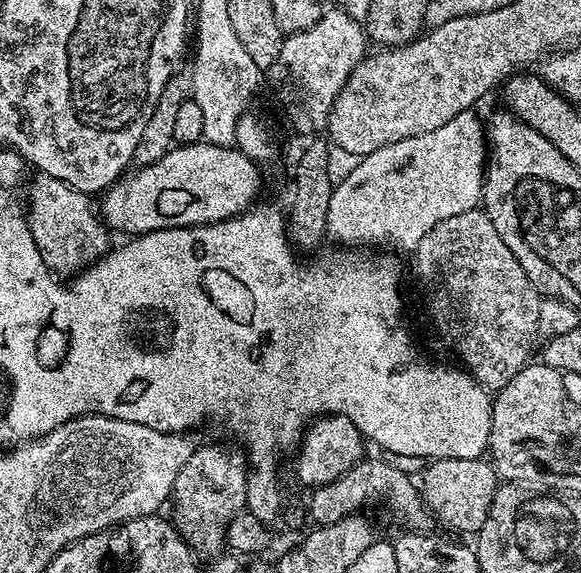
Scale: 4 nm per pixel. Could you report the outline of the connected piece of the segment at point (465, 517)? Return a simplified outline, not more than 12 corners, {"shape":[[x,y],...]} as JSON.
{"shape":[[440,457],[420,480],[426,508],[477,534],[500,484],[482,457]]}

